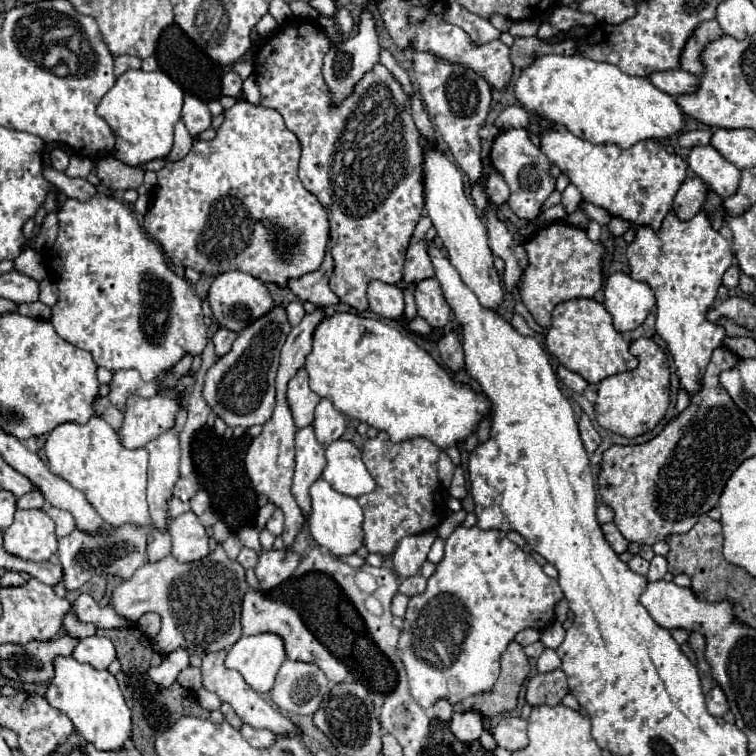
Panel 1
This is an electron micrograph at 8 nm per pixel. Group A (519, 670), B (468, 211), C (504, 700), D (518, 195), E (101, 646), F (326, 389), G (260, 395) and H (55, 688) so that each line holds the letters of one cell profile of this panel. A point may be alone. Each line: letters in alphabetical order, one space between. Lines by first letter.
A C
B
D
E
F
G
H

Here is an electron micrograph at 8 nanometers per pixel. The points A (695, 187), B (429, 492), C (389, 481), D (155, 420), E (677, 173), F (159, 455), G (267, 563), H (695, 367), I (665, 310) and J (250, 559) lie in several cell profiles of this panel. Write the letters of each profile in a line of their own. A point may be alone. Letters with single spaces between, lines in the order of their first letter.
A
B C
D
E
F
G
H I
J

